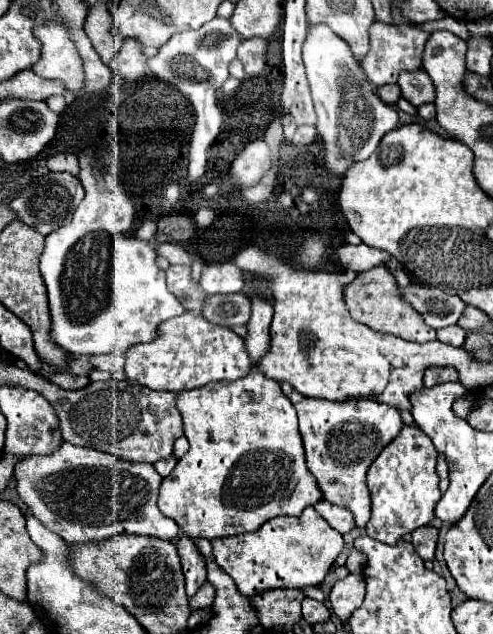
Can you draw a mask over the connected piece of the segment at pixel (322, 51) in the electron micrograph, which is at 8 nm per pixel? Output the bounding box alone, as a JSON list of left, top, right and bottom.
[304,25,398,179]

